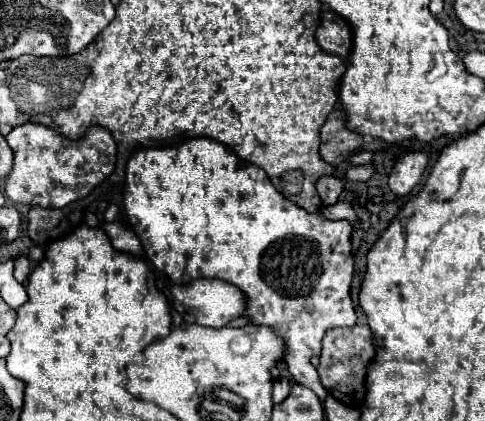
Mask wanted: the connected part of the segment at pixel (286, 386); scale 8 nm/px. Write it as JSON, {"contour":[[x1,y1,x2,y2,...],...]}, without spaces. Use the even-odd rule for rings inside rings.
{"contour":[[278,377,274,381,274,391,272,391,272,399,274,403,282,403,282,399,290,393,290,381,288,377]]}

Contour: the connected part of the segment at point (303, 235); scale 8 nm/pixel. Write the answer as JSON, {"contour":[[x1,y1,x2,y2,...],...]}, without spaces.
{"contour":[[184,139,170,149,136,151,126,165,124,209,148,263,156,271,178,285,194,279,222,279,236,285,246,297,242,317,248,317,254,325,266,325,282,337,284,361,296,383,310,387,320,399,328,395,310,359,320,355,322,337,328,329,356,325,350,297,354,259,350,245,352,225,348,221,330,221,322,213,312,215,296,207,272,187,260,167,250,167,232,149,212,139]]}

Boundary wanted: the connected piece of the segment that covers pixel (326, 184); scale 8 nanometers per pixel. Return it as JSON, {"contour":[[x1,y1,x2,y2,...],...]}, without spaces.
{"contour":[[324,176,324,179,320,179,320,183,318,183,318,193,325,206,328,203,336,203,342,190,343,183,340,177]]}

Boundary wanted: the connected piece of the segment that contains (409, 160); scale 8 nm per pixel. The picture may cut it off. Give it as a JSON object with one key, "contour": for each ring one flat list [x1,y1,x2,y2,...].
{"contour":[[408,153,402,159,398,159,388,181,392,193,398,197,408,195,420,183,426,163,428,159,424,153]]}

